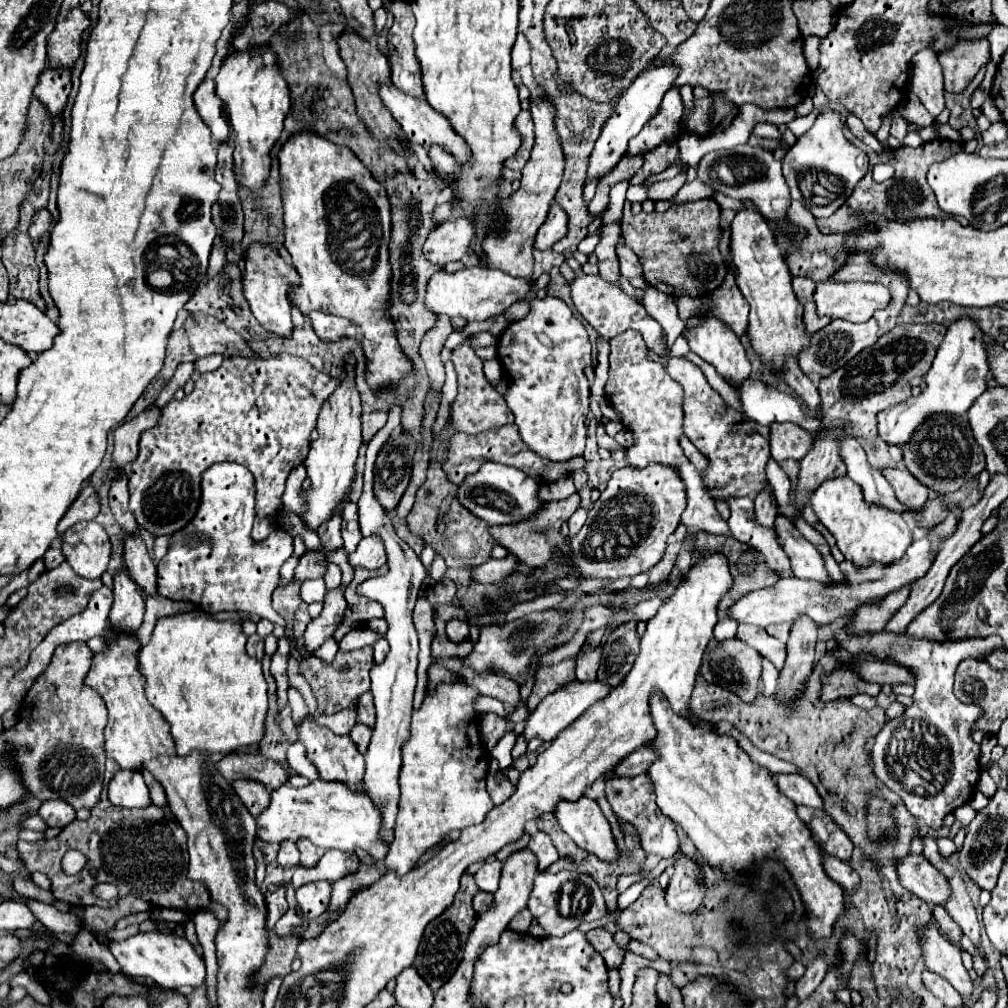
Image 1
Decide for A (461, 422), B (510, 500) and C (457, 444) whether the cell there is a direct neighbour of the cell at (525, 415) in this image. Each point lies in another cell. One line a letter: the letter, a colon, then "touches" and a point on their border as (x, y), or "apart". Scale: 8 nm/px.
A: touches (509, 409)
B: apart
C: touches (538, 453)

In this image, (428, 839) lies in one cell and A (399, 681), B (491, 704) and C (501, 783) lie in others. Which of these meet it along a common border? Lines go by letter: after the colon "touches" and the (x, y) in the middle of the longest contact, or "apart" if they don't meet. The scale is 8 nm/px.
A: touches (398, 777)
B: touches (474, 706)
C: touches (487, 790)

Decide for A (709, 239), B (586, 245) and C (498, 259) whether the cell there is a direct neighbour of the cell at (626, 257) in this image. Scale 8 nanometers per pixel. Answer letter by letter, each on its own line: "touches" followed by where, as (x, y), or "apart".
A: touches (635, 253)
B: apart
C: apart

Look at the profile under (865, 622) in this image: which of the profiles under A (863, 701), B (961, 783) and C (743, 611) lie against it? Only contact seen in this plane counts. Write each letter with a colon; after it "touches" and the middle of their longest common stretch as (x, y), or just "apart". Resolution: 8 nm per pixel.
A: apart
B: touches (864, 631)
C: touches (892, 591)

